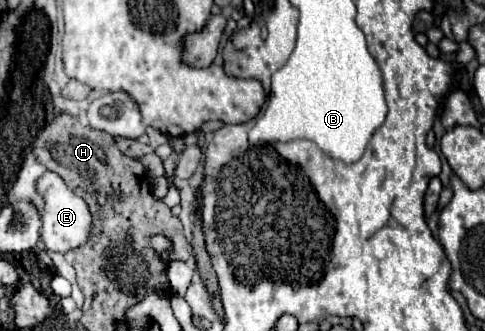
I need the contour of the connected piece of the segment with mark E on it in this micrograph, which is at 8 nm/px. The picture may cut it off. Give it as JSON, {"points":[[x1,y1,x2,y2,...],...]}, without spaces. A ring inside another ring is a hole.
{"points":[[43,173,37,179,35,185,37,193,41,193,43,201,45,201,45,221,41,227,41,235,45,241,45,247,49,251,57,251,57,253,67,253,69,249,75,249,79,245,83,245,87,241,87,233,91,229,91,213,89,207,85,205,83,199,79,199,57,173]]}

